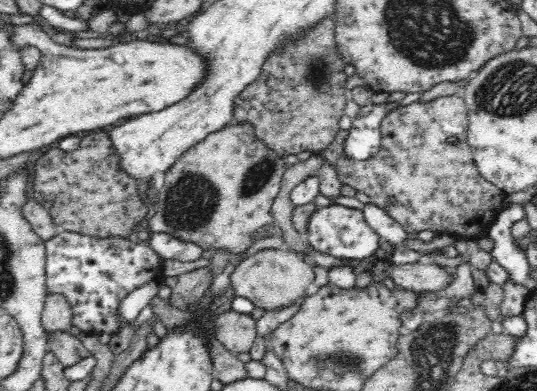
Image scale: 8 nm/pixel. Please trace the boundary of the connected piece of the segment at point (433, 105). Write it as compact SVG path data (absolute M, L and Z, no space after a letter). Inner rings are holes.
M450 95L400 106L382 121L381 146L376 156L360 161L350 160L342 154L336 160L339 180L356 192L364 192L371 204L383 207L406 233L434 231L455 235L458 240L478 239L478 235L489 231L494 219L503 210L506 194L479 175L466 141L468 123L468 108L462 97ZM448 137L456 137L457 142L448 144Z

